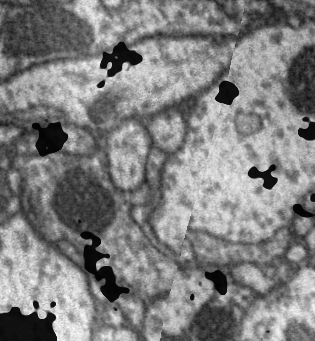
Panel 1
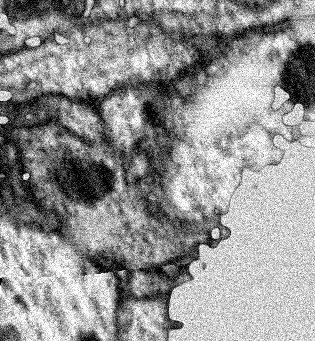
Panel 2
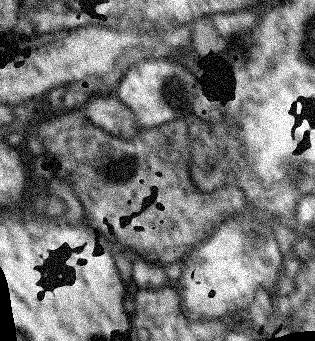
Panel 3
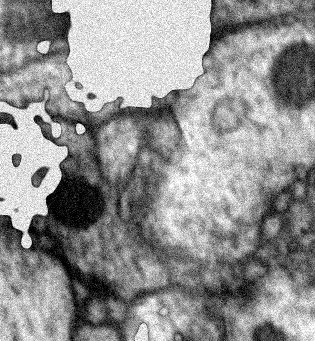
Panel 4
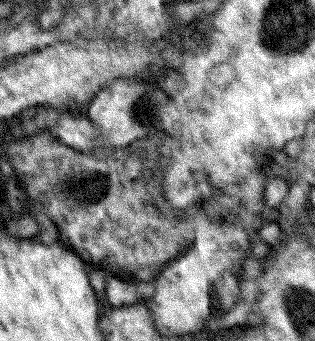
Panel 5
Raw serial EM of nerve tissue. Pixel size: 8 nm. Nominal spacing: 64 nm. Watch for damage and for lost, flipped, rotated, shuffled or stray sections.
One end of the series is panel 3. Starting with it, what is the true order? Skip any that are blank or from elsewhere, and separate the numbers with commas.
3, 5, 2, 4, 1

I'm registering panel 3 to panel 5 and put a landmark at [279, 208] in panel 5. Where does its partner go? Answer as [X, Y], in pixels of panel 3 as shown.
[312, 224]

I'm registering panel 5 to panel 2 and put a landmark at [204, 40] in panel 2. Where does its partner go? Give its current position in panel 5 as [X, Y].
[175, 5]

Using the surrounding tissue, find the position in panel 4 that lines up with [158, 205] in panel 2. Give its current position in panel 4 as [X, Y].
[151, 231]

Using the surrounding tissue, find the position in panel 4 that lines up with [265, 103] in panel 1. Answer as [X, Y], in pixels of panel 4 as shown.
[243, 99]

